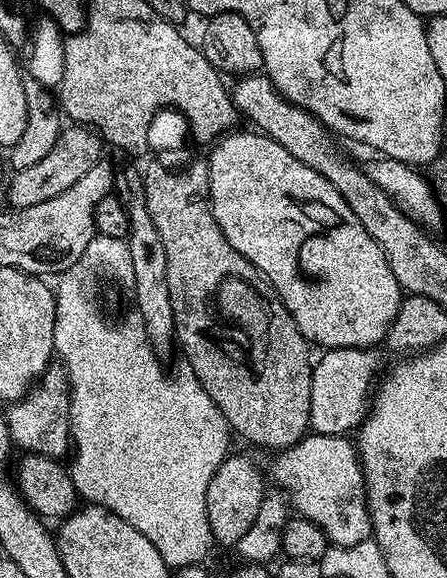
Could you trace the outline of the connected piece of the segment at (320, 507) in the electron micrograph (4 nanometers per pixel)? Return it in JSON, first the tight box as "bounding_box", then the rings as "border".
{"bounding_box":[273,434,373,549],"border":[[[306,434],[294,447],[287,447],[276,456],[273,463],[273,479],[287,496],[292,510],[300,518],[321,527],[321,532],[334,548],[344,549],[359,545],[371,538],[373,522],[369,516],[369,500],[365,497],[365,474],[361,472],[361,461],[352,438],[345,435]]]}

